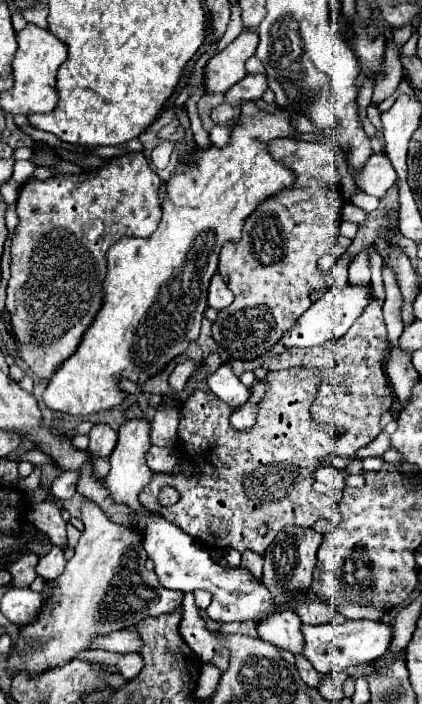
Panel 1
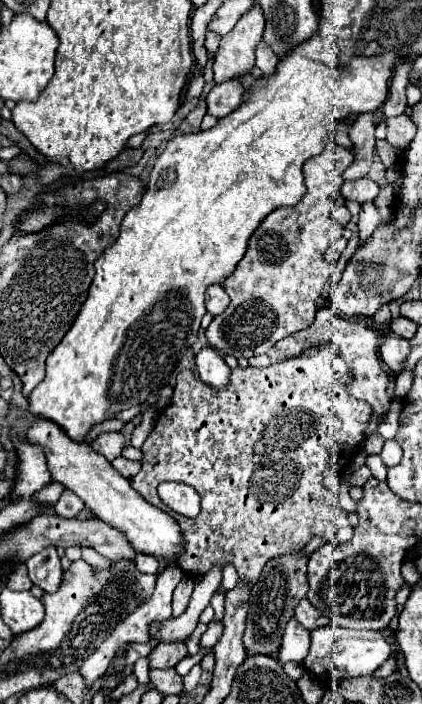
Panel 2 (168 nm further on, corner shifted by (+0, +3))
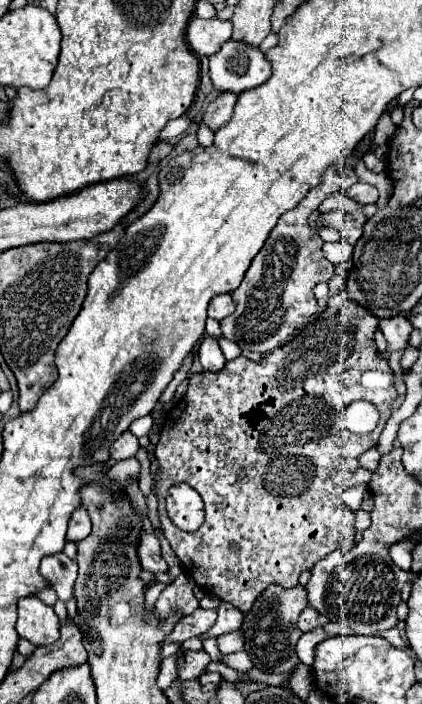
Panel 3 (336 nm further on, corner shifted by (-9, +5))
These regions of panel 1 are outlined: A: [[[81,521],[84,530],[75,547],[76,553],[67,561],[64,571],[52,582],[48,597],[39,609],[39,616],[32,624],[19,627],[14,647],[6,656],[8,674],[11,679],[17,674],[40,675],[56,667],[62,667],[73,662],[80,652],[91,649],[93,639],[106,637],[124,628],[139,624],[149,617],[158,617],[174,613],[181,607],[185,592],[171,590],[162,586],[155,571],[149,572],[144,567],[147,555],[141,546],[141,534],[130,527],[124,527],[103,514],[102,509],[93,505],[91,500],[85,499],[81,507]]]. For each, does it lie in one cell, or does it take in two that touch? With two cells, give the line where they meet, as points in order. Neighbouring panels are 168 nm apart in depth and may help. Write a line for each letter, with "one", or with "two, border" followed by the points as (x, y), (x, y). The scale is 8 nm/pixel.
A: one

